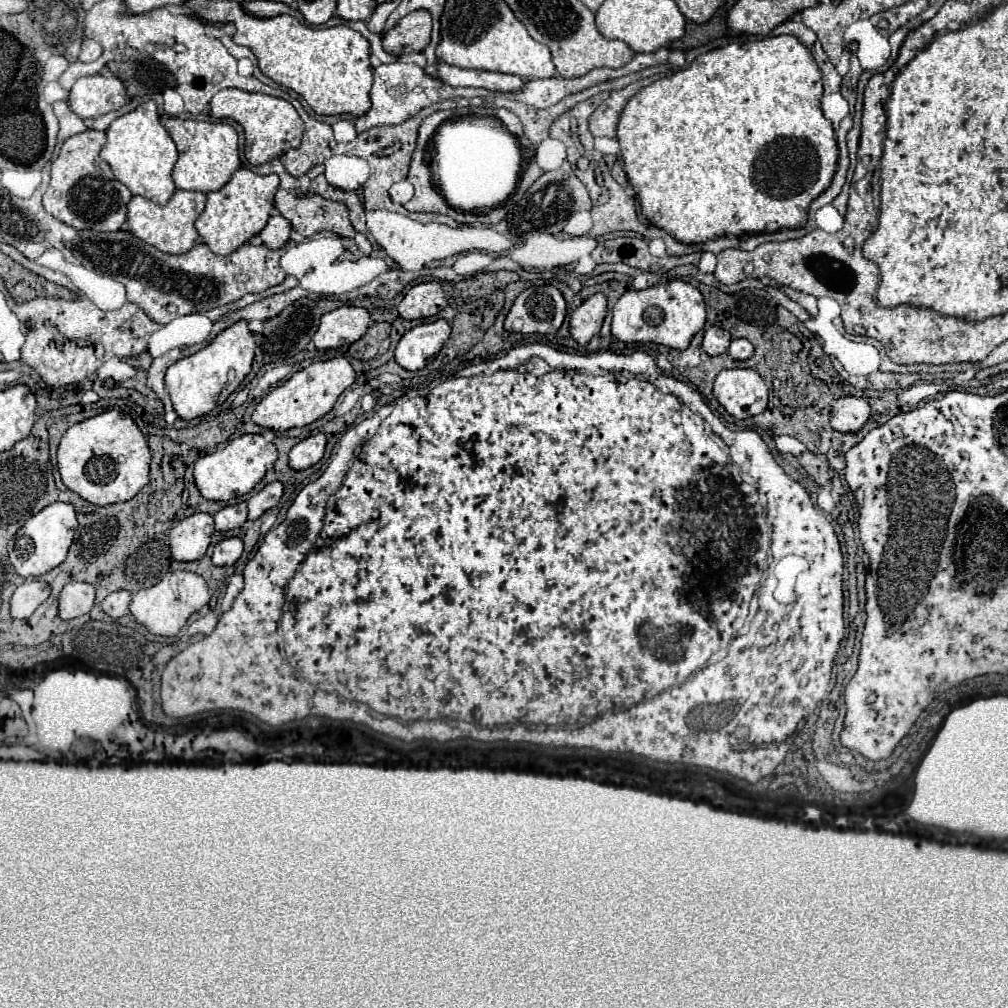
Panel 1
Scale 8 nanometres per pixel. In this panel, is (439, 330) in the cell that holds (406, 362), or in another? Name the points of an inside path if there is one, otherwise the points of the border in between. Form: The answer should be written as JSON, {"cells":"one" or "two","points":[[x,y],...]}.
{"cells":"one","points":[[412,360],[417,347],[433,341]]}

